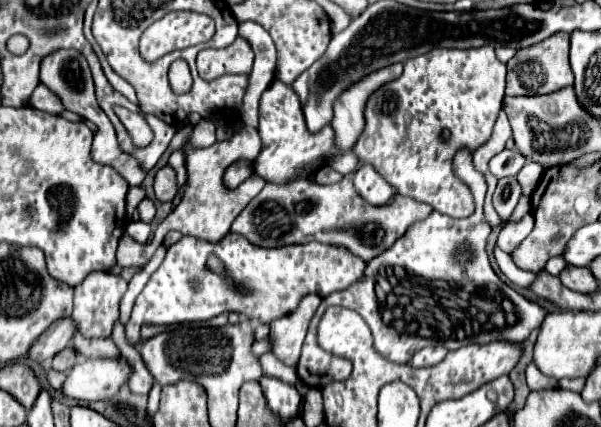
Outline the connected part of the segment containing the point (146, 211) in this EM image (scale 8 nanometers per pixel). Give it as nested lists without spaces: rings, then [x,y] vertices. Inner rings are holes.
[[[142,199],[140,205],[138,205],[138,213],[140,213],[140,221],[150,223],[150,221],[154,219],[154,213],[156,213],[154,201],[150,201],[150,199]]]

